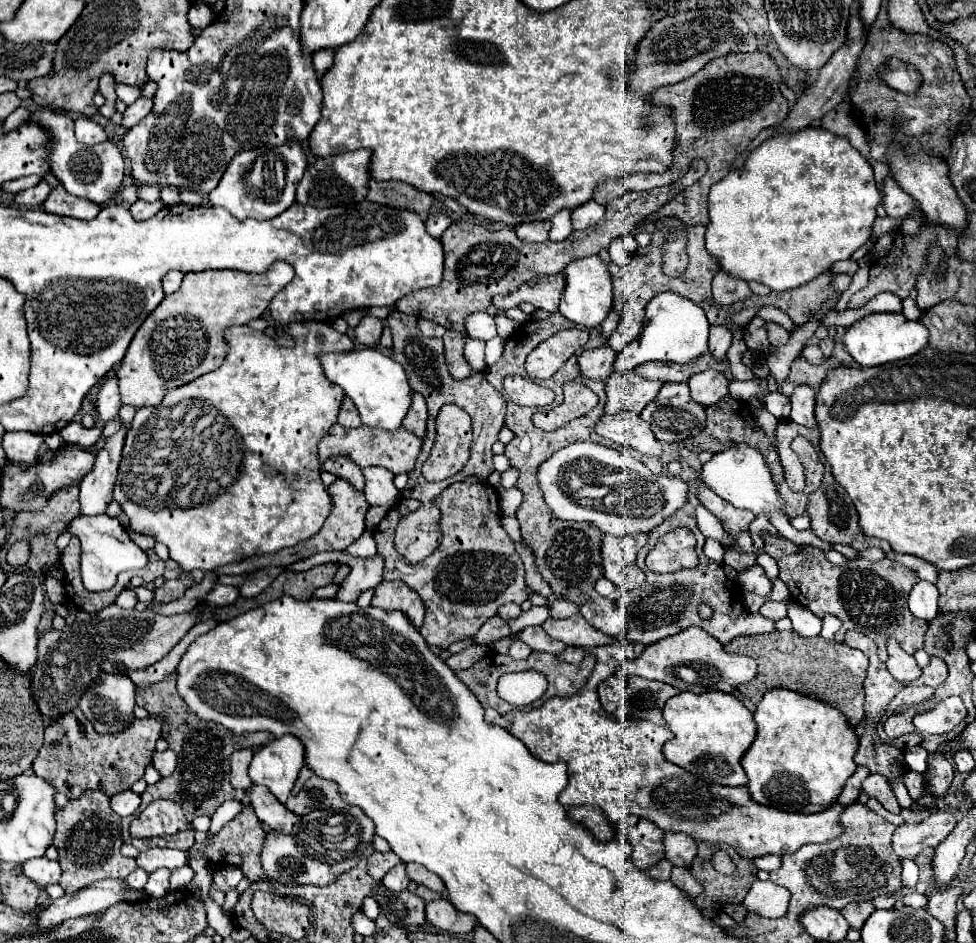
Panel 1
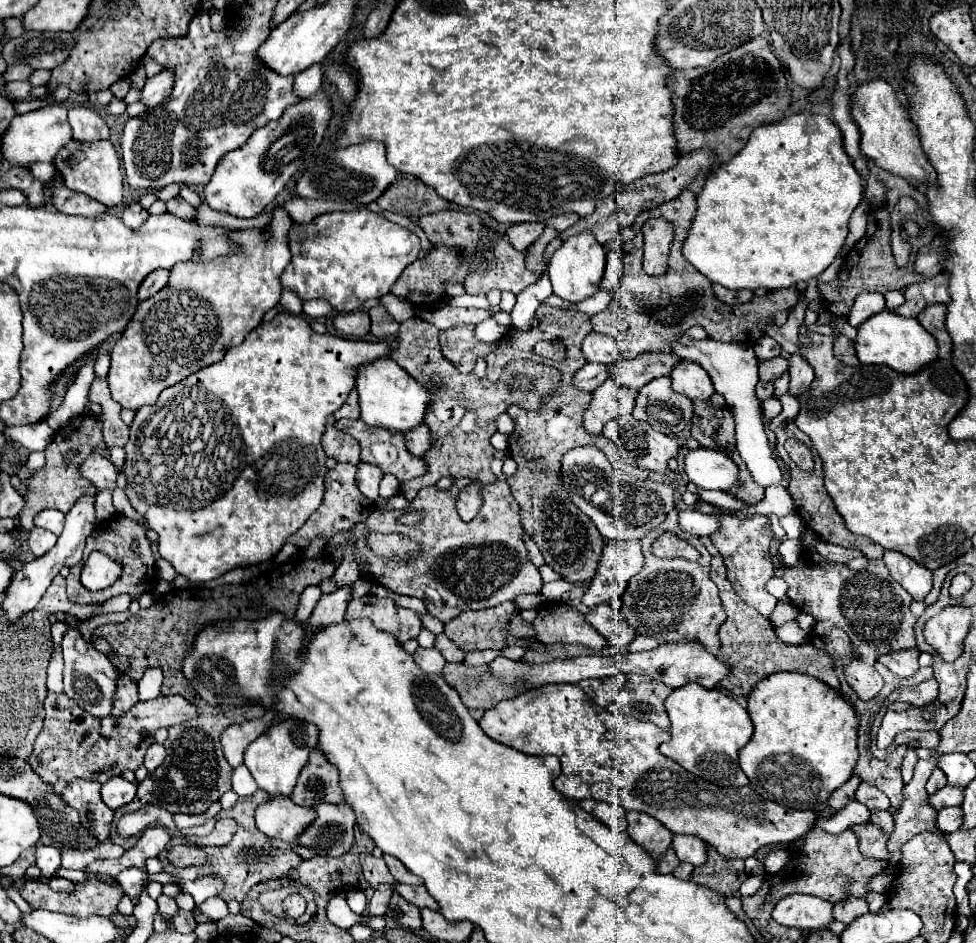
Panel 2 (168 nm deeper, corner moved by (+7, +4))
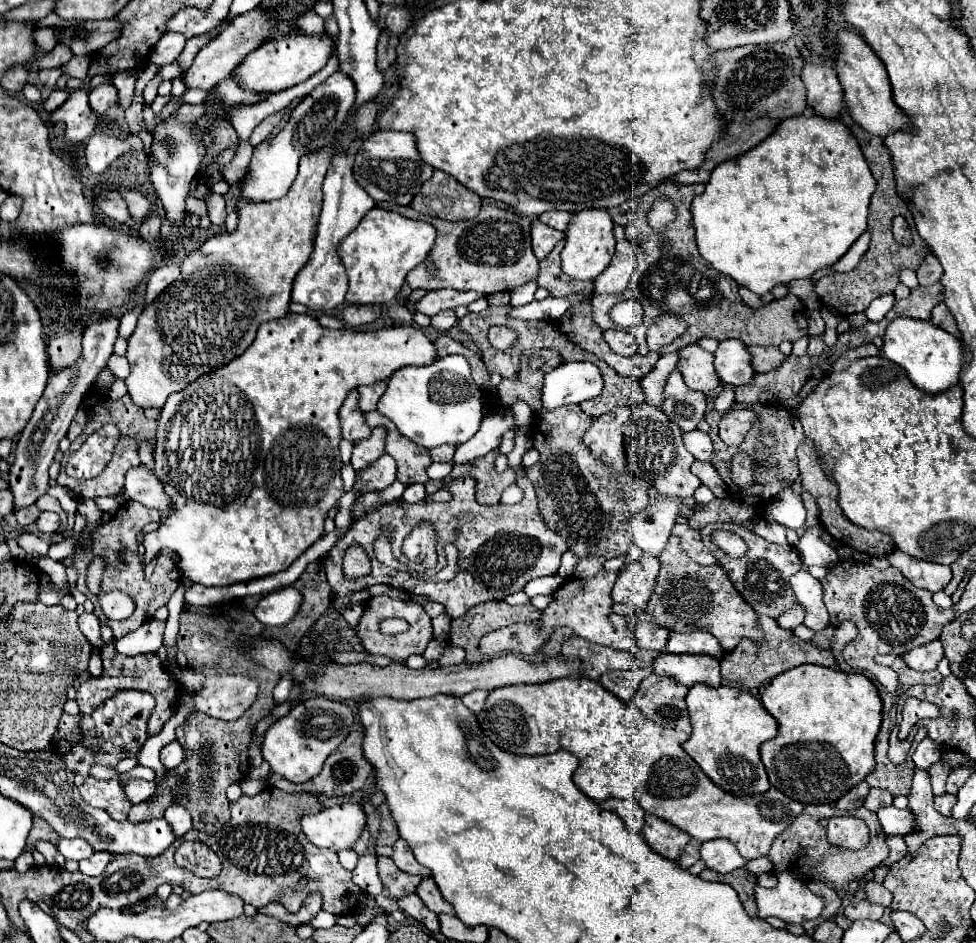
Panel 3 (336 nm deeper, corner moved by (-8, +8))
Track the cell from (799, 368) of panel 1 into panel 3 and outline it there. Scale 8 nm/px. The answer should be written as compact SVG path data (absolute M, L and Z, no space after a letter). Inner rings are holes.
M751 347L753 355L753 367L757 373L769 373L771 369L777 369L783 365L787 355L779 351L779 347Z

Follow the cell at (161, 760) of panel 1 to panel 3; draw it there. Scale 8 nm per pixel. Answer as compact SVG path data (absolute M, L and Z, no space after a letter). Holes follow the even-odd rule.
M171 741L169 745L165 745L161 749L161 763L167 769L175 769L181 761L183 761L183 749L181 749L181 745L177 741Z

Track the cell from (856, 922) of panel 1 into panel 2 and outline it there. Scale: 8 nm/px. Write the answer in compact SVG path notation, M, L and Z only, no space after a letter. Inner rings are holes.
M848 897L844 901L838 901L834 905L834 919L836 921L842 921L842 923L852 923L856 917L860 915L866 915L868 913L868 903L862 899L862 897Z

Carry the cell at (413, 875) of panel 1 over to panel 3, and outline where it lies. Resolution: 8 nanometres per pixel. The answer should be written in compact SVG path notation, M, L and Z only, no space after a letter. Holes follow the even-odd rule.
M397 839L397 843L393 845L395 853L393 853L393 861L395 865L405 871L405 873L411 873L411 875L419 875L419 877L429 877L431 871L423 865L419 865L419 861L415 859L411 847L407 847L407 843L403 843L403 839Z

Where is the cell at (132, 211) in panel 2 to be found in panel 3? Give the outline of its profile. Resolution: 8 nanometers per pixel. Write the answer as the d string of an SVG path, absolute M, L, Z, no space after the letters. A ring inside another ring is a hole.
M151 213L139 227L139 233L141 237L149 239L149 237L157 237L159 235L159 229L161 229L161 217L157 213Z

